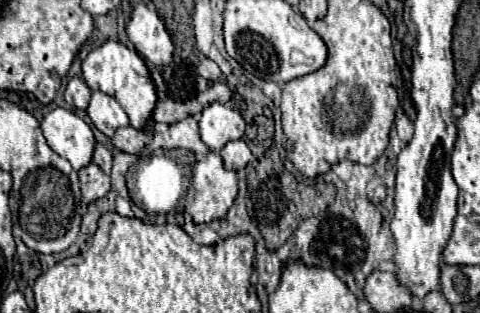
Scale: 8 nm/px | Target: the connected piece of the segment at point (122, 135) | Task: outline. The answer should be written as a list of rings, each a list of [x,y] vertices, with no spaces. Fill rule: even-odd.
[[[127,125],[127,127],[121,127],[121,129],[115,131],[111,143],[119,151],[139,153],[145,147],[145,133],[135,129],[135,127],[131,127],[131,125]]]

